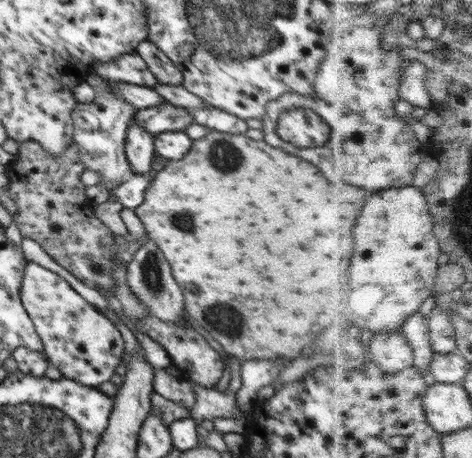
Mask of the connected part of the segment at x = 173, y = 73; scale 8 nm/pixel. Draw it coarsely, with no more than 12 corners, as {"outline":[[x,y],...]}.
{"outline":[[149,39],[136,53],[158,82],[181,85],[182,72]]}

